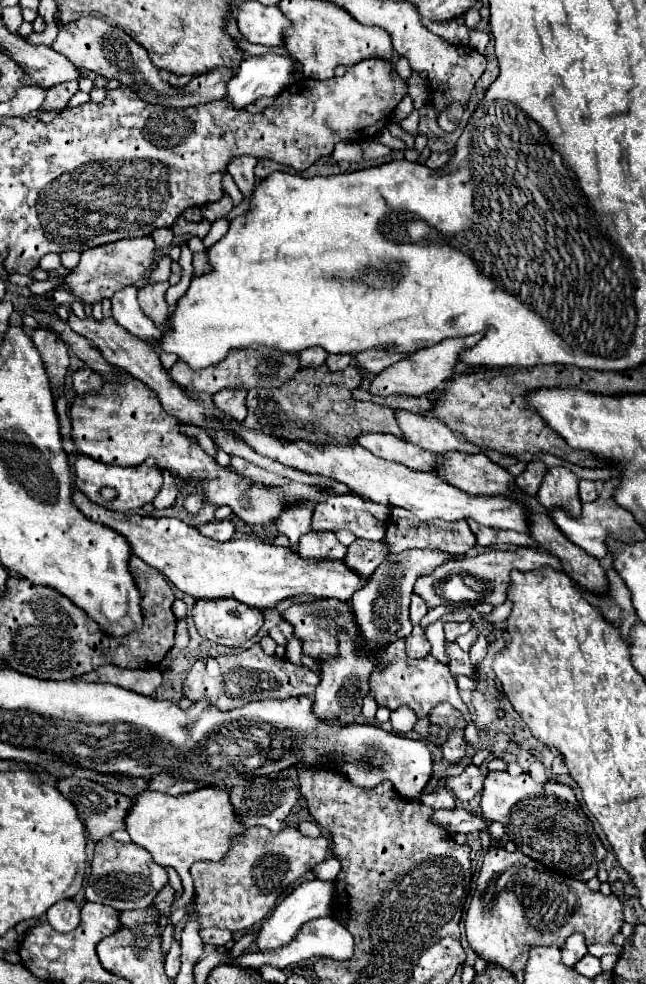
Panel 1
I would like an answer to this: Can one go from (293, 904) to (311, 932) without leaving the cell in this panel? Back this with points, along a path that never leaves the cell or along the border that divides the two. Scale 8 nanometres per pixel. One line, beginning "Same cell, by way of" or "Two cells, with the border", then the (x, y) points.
Two cells, with the border (287, 946), (288, 943), (292, 942), (292, 939), (295, 939), (296, 933), (304, 926), (304, 923), (312, 921), (312, 919), (319, 919), (332, 916)

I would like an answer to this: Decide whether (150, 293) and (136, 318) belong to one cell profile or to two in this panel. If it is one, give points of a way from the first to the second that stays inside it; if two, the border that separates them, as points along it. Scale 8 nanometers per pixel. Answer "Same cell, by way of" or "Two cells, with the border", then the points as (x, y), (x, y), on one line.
Two cells, with the border (137, 289), (137, 298), (141, 310), (144, 311), (144, 313), (148, 315), (148, 317), (152, 319), (152, 321), (157, 326), (161, 327)

